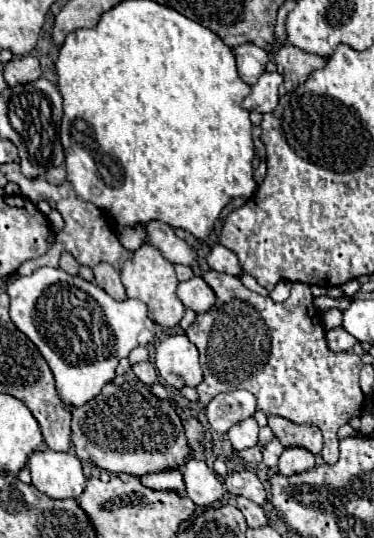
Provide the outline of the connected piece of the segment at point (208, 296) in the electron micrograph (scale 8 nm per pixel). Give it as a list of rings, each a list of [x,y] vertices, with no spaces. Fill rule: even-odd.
[[[191,277],[189,281],[179,283],[177,297],[187,309],[193,309],[195,313],[205,313],[215,305],[215,293],[201,277]]]

